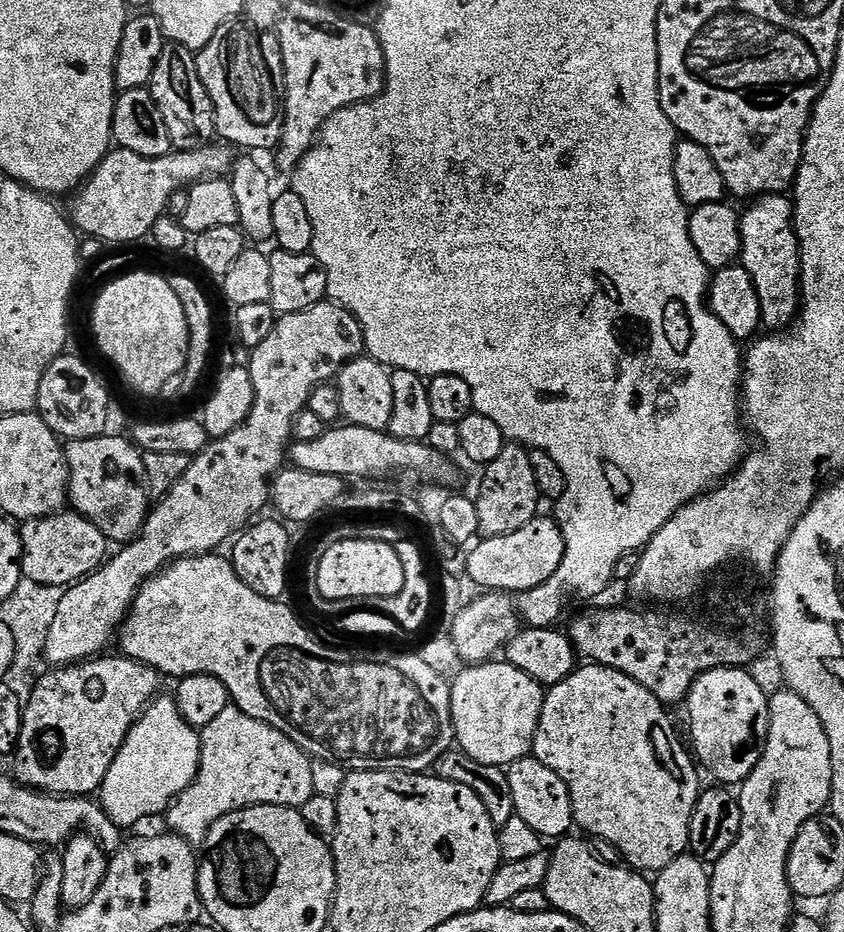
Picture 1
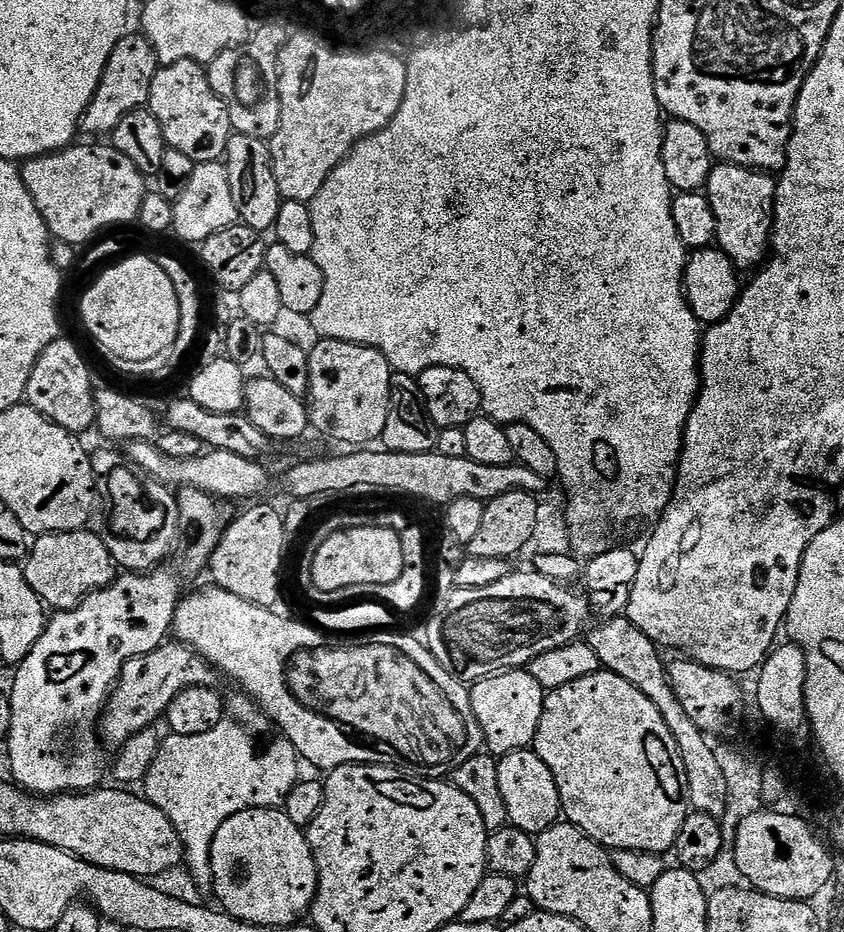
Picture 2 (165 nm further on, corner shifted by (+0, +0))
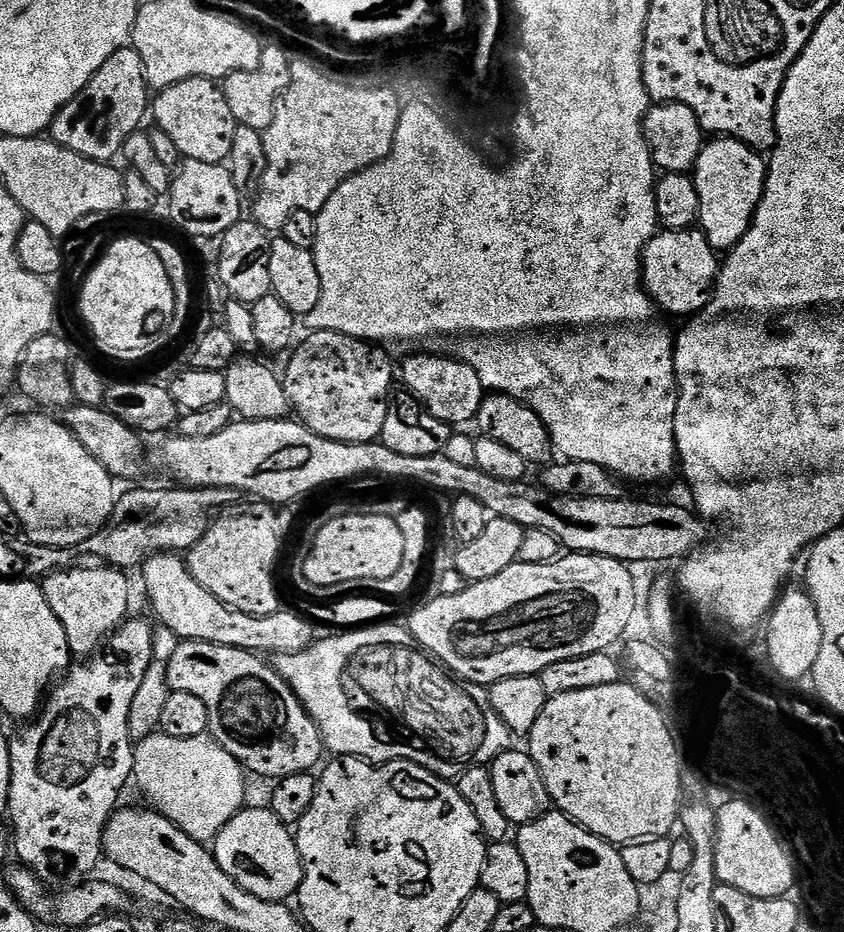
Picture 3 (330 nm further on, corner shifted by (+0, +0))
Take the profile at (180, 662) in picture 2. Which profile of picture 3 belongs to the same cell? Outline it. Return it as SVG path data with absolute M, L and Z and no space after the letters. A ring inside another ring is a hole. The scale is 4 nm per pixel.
M185 640L177 646L173 657L170 658L168 664L168 686L171 691L181 692L182 694L194 694L194 698L202 698L202 702L206 702L209 713L214 717L214 735L216 741L219 742L226 750L230 750L230 754L234 754L234 758L243 766L253 777L269 776L272 782L282 780L290 774L302 774L303 772L312 772L315 764L321 763L320 755L325 755L324 740L320 736L320 727L310 718L310 714L302 706L300 699L294 694L294 690L288 683L277 674L275 667L271 663L268 664L267 659L261 658L255 652L247 652L244 648L235 648L234 646L222 646L221 644L211 644L210 642L202 642L201 640Z

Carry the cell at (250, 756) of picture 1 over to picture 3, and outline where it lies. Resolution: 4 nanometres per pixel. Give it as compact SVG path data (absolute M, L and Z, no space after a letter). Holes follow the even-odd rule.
M157 730L152 736L135 745L132 774L134 784L144 791L145 798L149 800L147 803L155 811L174 822L178 830L205 846L211 845L216 835L226 826L226 822L230 822L246 807L244 799L248 796L249 780L246 770L237 762L234 754L222 747L212 734L198 738L170 738L166 733Z

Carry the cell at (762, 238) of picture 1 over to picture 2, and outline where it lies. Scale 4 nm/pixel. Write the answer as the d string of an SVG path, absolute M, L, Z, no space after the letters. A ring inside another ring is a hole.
M720 162L713 167L706 185L710 210L714 210L716 244L740 270L763 265L770 248L777 181L768 176L764 170Z

